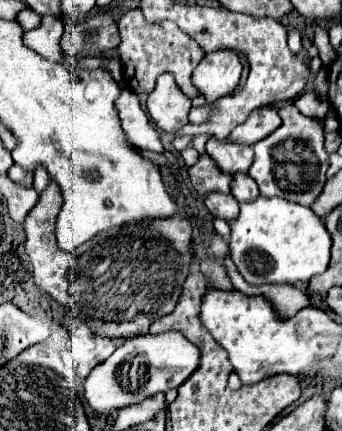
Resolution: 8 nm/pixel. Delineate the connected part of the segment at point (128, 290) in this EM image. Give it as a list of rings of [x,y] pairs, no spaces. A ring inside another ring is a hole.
[[[50,181],[40,193],[38,205],[26,215],[26,253],[34,265],[34,279],[40,289],[70,307],[80,321],[102,337],[130,339],[146,335],[154,319],[174,311],[194,261],[192,223],[184,211],[168,219],[136,221],[102,231],[74,253],[66,253],[54,235],[60,209],[62,189],[58,189],[56,181]]]

